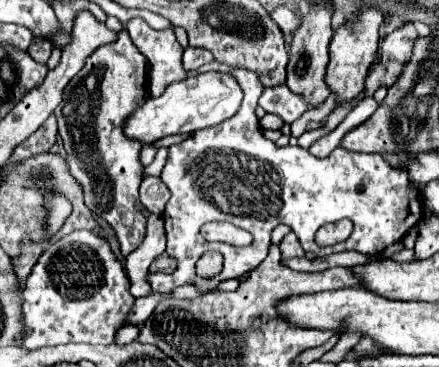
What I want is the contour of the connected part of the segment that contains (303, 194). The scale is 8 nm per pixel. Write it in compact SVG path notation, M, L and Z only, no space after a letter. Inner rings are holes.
M213 62L199 72L211 72L211 70L231 74L243 90L243 102L241 102L239 112L233 118L229 118L227 122L221 122L219 126L209 126L205 130L197 130L181 144L175 144L169 148L169 156L167 156L165 168L161 172L161 180L167 184L167 188L171 190L173 196L165 206L163 220L165 220L165 232L167 232L167 254L177 260L177 268L169 274L167 272L147 272L147 282L151 284L151 288L155 292L171 292L175 286L181 286L181 284L195 284L201 290L209 290L215 284L219 284L221 280L237 278L245 272L251 272L259 262L265 260L267 248L271 244L271 232L277 226L277 222L293 228L301 246L305 246L305 252L313 252L317 256L327 256L327 254L341 252L341 250L379 254L379 252L383 252L383 248L387 244L401 240L405 236L405 232L421 220L423 202L421 202L421 196L417 194L417 190L413 190L407 170L393 170L379 154L359 154L359 152L347 152L347 150L343 152L343 148L335 148L329 158L319 160L307 148L277 146L275 142L271 142L263 136L263 128L259 124L259 118L255 116L257 98L259 98L259 92L263 90L263 84L255 76L255 72L249 72L243 68L231 68L231 66L219 64L219 62ZM341 218L353 220L351 236L335 246L327 246L327 248L317 246L313 240L317 228L327 222L337 222ZM217 220L225 220L225 222L231 222L243 230L249 230L253 234L251 246L238 248L225 243L207 242L199 234L199 228L205 222L217 222ZM207 250L221 252L221 256L223 256L223 270L221 270L221 274L215 276L215 280L201 280L195 274L195 262Z

